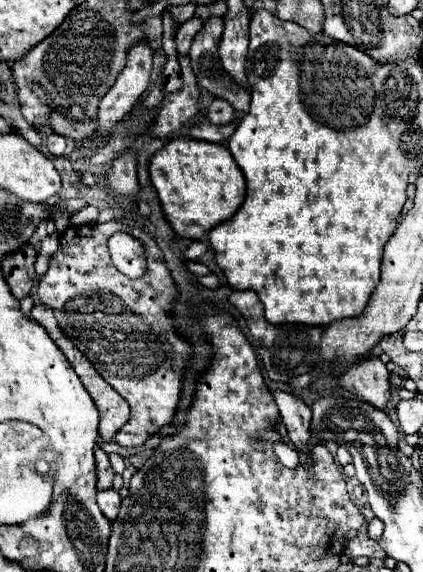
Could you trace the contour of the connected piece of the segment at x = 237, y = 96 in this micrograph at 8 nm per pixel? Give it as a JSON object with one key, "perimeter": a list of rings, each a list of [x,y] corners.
{"perimeter":[[[211,17],[205,23],[205,29],[199,33],[199,41],[193,41],[191,51],[189,51],[189,59],[191,59],[191,67],[193,73],[199,81],[199,85],[203,89],[207,89],[213,97],[225,99],[237,113],[247,113],[249,111],[249,103],[251,103],[251,93],[247,87],[243,87],[241,83],[235,83],[235,79],[227,73],[219,61],[219,53],[217,53],[217,43],[221,39],[221,31],[223,31],[223,19],[221,17]]]}

